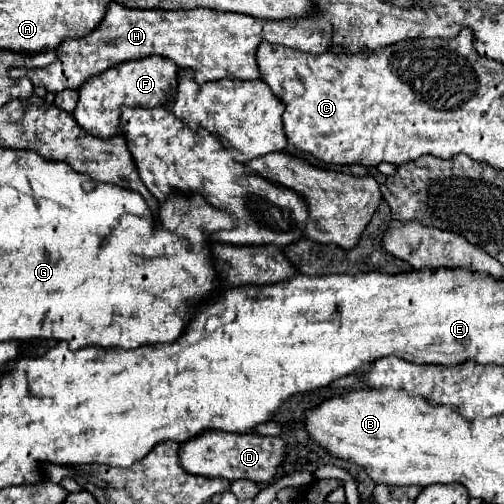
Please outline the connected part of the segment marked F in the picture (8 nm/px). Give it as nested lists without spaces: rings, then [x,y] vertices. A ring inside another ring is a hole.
[[[146,57],[136,61],[126,61],[94,75],[84,81],[78,89],[78,105],[74,109],[76,123],[96,137],[120,135],[120,113],[122,107],[158,107],[164,105],[168,95],[174,93],[178,67],[166,57]]]

